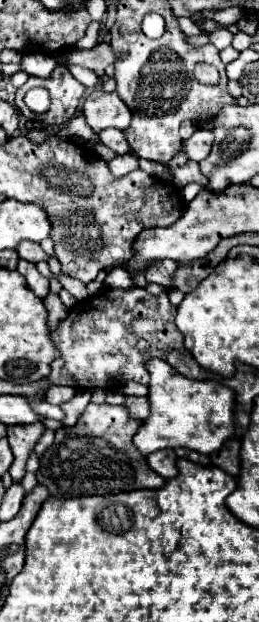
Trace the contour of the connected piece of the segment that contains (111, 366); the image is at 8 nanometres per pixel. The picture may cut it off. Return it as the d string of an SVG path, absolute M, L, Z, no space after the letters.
M104 288L100 294L96 296L88 296L84 300L80 300L68 314L68 318L58 326L58 330L54 330L52 342L54 346L60 350L60 356L52 362L52 372L48 376L48 380L52 384L66 384L66 386L74 386L74 388L102 388L102 390L110 390L110 388L120 388L120 382L144 382L144 368L146 362L150 358L160 358L166 360L168 364L172 364L182 376L186 378L208 378L208 374L204 370L200 370L200 366L194 362L194 358L184 350L184 342L182 342L182 334L178 332L176 324L174 324L174 316L176 316L176 306L170 304L166 294L150 294L144 288Z

